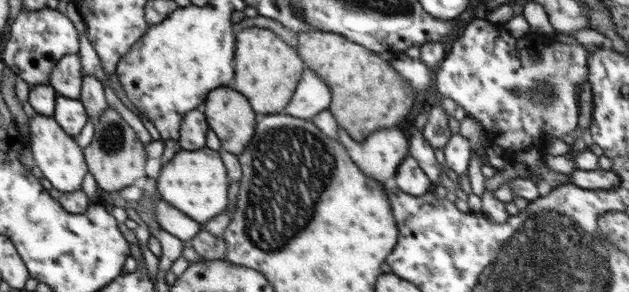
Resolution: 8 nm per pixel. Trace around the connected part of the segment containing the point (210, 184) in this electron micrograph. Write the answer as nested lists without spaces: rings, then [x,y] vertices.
[[[208,147],[186,151],[181,150],[163,167],[155,167],[157,175],[157,191],[161,200],[179,209],[194,220],[201,228],[211,224],[215,217],[223,214],[227,208],[228,174],[218,151]]]

